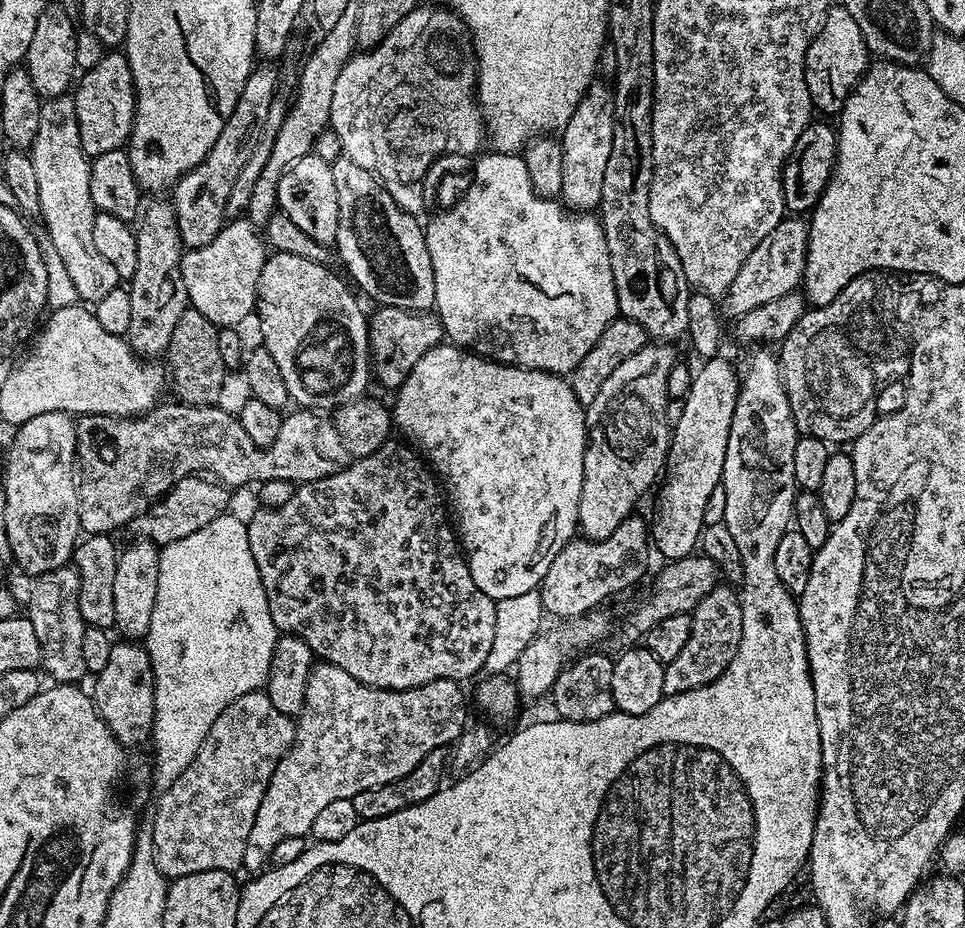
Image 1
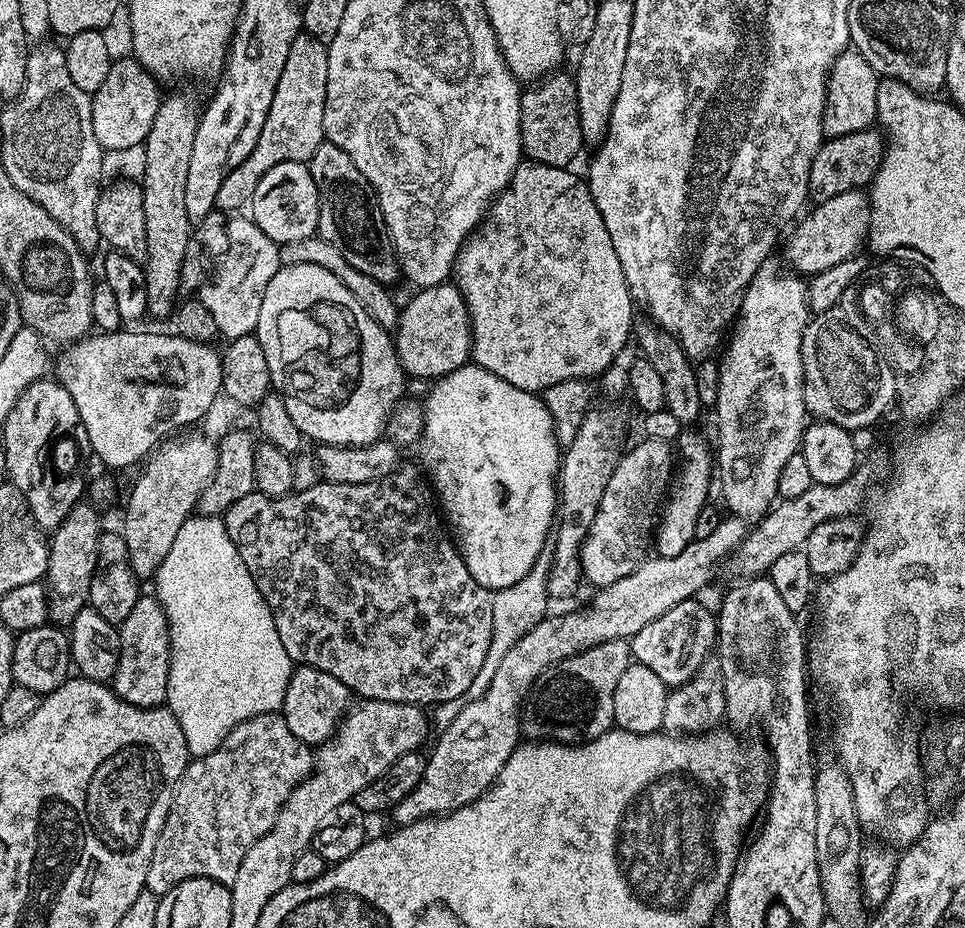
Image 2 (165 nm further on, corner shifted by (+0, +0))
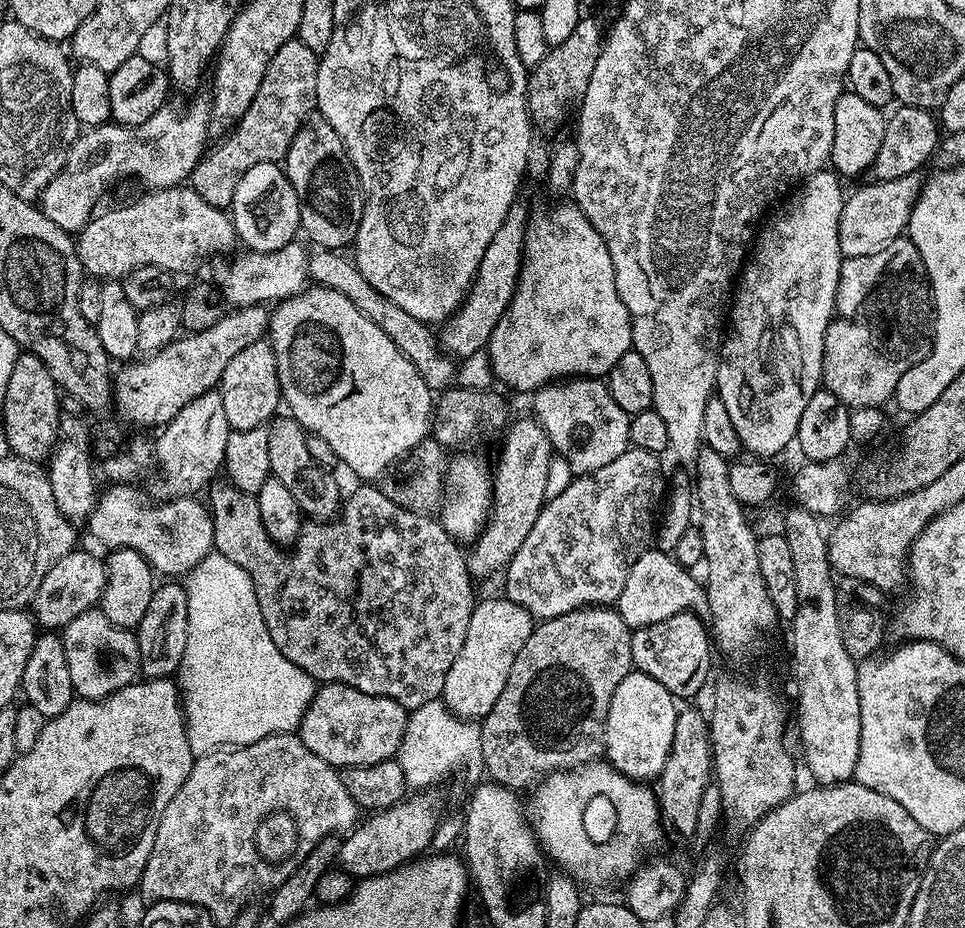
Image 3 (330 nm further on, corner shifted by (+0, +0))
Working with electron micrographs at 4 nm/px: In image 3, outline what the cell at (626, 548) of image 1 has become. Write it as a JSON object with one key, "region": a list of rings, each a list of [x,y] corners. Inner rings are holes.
{"region":[[[573,377],[537,389],[533,415],[546,430],[553,453],[571,466],[573,473],[602,470],[630,447],[628,412],[618,406],[605,381],[597,377]]]}

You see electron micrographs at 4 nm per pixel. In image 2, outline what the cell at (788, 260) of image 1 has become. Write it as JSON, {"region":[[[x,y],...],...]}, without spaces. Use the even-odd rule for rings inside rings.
{"region":[[[853,190],[816,204],[813,209],[793,230],[792,237],[788,240],[787,263],[797,273],[808,278],[822,270],[830,270],[830,266],[838,266],[838,262],[848,260],[861,251],[860,244],[862,248],[868,234],[870,200],[863,191]]]}

